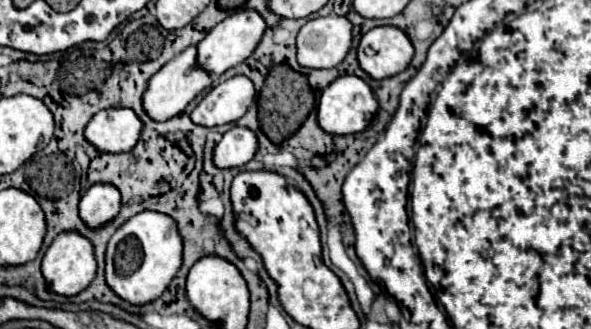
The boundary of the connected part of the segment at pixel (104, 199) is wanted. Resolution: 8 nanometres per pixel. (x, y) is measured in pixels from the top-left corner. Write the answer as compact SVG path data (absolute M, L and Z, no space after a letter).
M93 185L79 203L79 217L89 229L99 229L111 223L121 207L119 191L113 185Z

